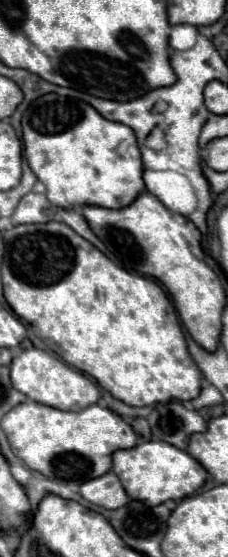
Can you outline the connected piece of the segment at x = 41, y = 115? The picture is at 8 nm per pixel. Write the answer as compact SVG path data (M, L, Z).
M56 93L42 95L36 99L22 117L22 139L24 153L30 169L36 177L46 185L46 197L52 205L60 209L96 205L106 209L122 209L128 207L140 193L146 191L142 181L142 157L136 143L136 135L132 133L130 143L130 127L124 123L104 119L92 105L84 105L84 101L68 101L68 97L60 97Z

